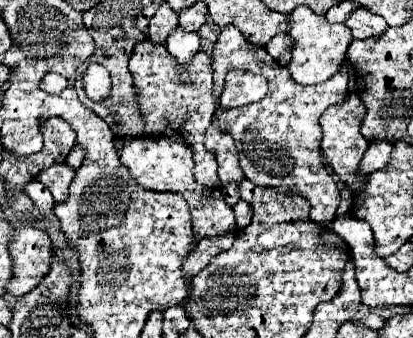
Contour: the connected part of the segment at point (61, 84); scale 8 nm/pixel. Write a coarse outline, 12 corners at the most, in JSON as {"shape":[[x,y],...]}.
{"shape":[[48,73],[42,89],[60,93],[68,81],[58,73]]}

